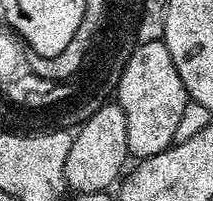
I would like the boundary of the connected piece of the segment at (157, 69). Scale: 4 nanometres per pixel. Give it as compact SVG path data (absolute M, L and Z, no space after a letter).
M144 41L137 44L127 57L117 86L117 104L121 111L125 111L125 127L129 127L128 154L135 159L152 157L176 144L174 136L188 102L185 83L178 75L164 42Z

